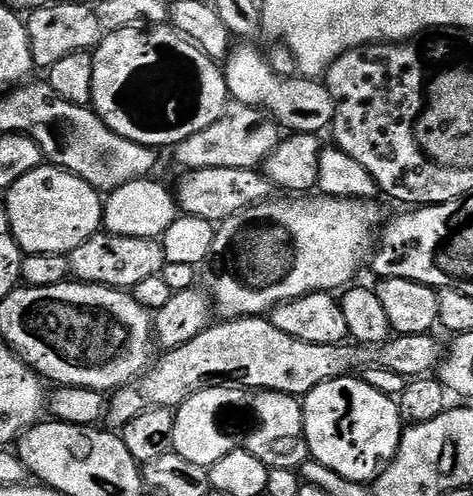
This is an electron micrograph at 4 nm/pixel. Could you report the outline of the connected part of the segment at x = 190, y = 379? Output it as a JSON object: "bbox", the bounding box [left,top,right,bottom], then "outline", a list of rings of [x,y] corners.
{"bbox":[105,316,441,432],"outline":[[[256,316],[254,318],[229,318],[216,321],[208,326],[207,330],[163,354],[164,358],[154,363],[140,378],[134,378],[129,384],[125,384],[120,390],[110,395],[105,415],[106,429],[119,432],[130,427],[131,423],[142,419],[146,410],[159,410],[162,406],[178,408],[189,396],[193,396],[208,388],[218,386],[233,386],[242,388],[247,392],[272,390],[275,393],[285,393],[294,396],[305,396],[313,388],[317,388],[322,382],[330,378],[342,378],[350,375],[358,366],[362,368],[378,368],[397,372],[405,380],[414,380],[430,375],[436,369],[441,358],[441,346],[430,333],[425,334],[401,334],[388,337],[382,344],[340,344],[338,346],[322,346],[321,344],[309,344],[305,340],[297,340],[281,332],[272,324],[270,317]]]}

